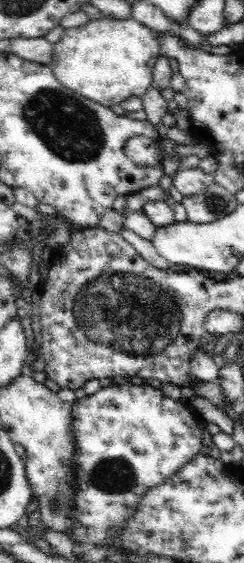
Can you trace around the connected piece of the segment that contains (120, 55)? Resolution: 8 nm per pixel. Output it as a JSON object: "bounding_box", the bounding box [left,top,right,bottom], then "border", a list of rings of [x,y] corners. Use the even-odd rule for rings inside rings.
{"bounding_box":[47,16,160,107],"border":[[[100,16],[80,27],[63,30],[59,40],[52,44],[51,60],[47,63],[53,75],[64,87],[100,105],[109,107],[130,96],[142,96],[152,88],[153,67],[160,54],[160,43],[155,32],[130,19],[112,19]]]}

